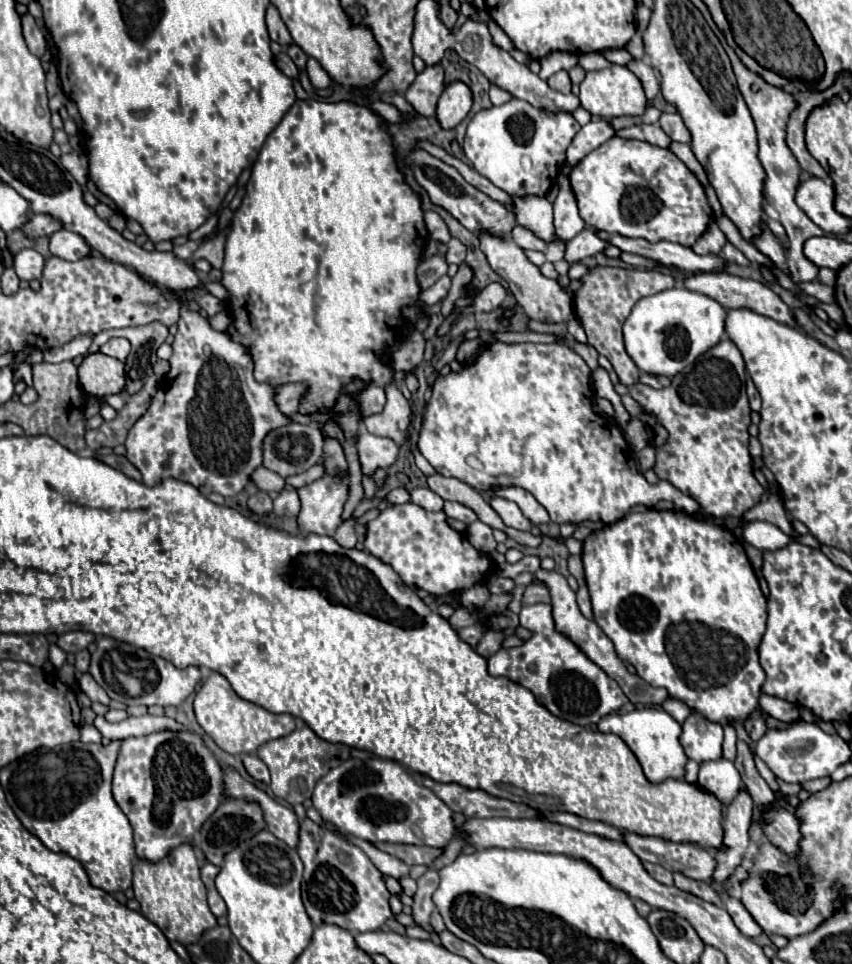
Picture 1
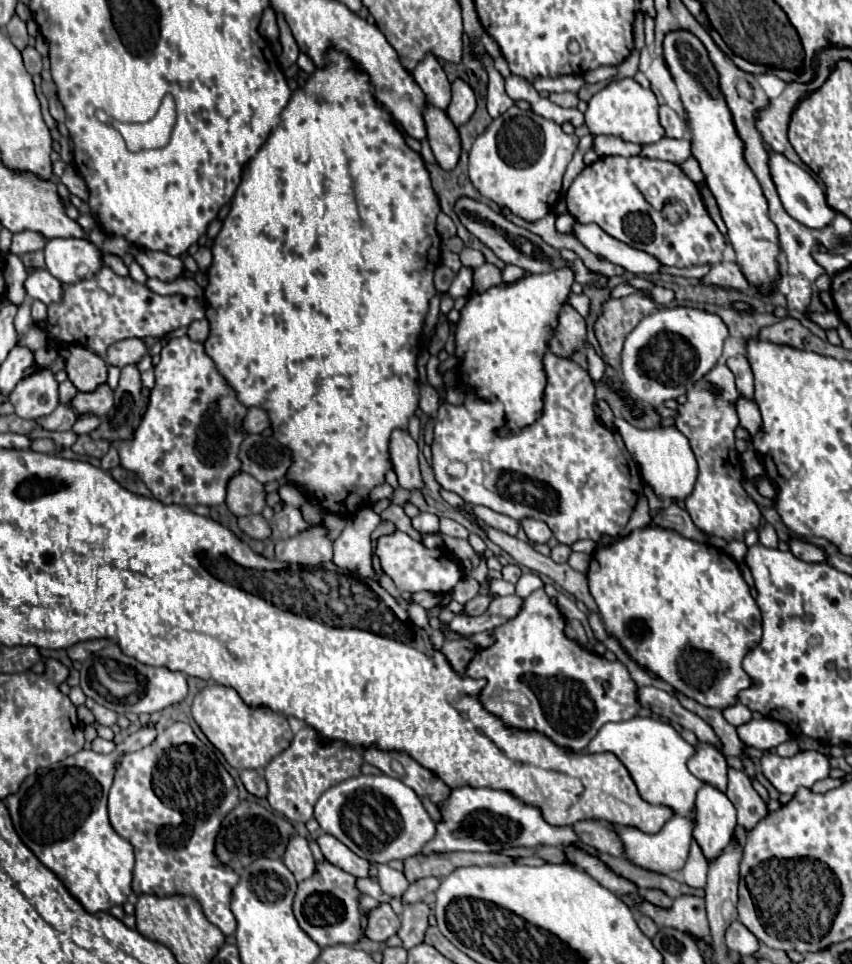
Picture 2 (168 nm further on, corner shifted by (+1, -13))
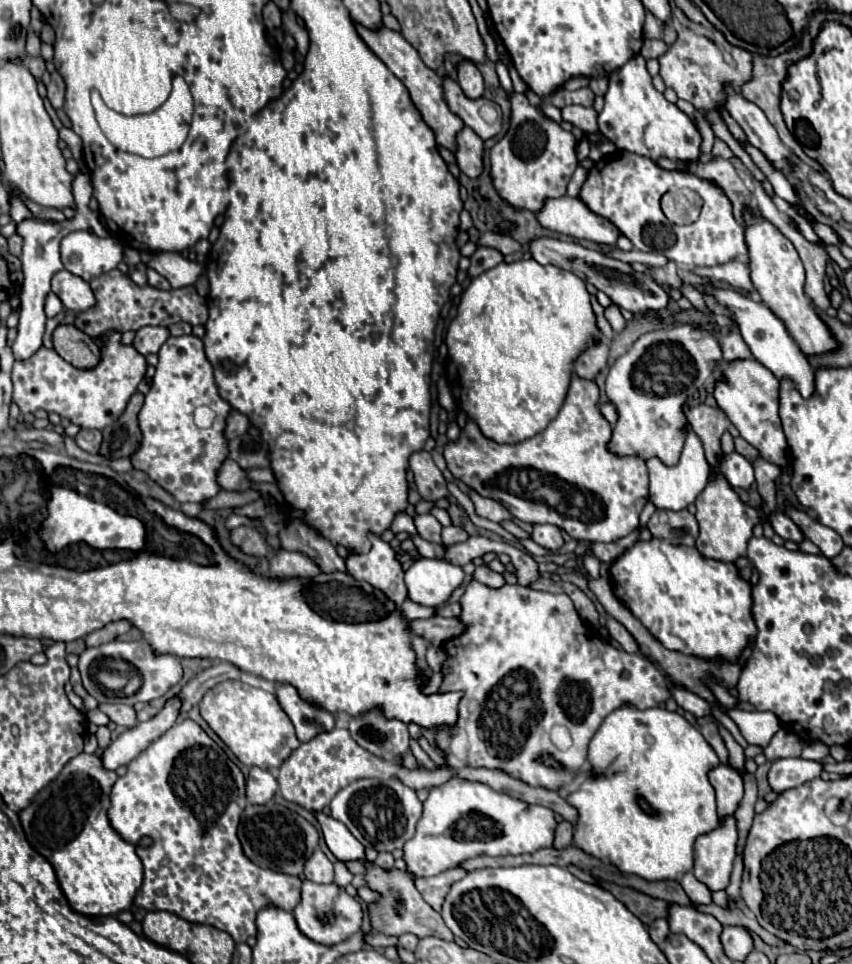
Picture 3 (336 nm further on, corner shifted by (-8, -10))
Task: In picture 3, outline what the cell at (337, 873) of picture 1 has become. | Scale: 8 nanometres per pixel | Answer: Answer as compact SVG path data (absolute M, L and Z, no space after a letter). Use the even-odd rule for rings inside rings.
M307 879L303 881L301 901L295 907L293 915L297 919L301 933L317 943L323 943L323 945L337 945L337 943L349 939L353 933L357 933L361 929L361 921L363 921L361 903L355 897L351 897L345 891L345 887L339 887L335 883L317 885Z

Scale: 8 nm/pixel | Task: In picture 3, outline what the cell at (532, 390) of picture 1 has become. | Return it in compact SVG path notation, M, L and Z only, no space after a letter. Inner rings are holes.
M571 377L571 385L559 415L547 425L545 431L531 439L501 445L481 433L475 421L467 421L457 441L445 445L445 461L457 481L463 481L469 489L483 497L499 501L515 519L525 523L551 523L563 529L577 541L615 541L629 535L639 525L639 515L649 499L649 475L645 461L639 455L615 455L609 451L611 425L599 411L599 387L595 381Z

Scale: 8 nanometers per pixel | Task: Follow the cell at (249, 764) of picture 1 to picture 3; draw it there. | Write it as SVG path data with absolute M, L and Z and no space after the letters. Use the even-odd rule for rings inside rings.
M251 767L249 777L247 777L247 801L255 805L267 803L277 791L277 781L275 777L259 767Z

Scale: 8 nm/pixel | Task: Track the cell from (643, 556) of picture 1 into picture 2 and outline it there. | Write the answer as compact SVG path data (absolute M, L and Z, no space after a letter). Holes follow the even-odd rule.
M632 530L626 538L612 546L598 548L592 554L588 584L608 634L626 648L636 664L652 670L672 688L704 706L724 710L738 700L738 690L750 686L750 678L742 670L742 658L758 646L762 638L760 608L736 562L722 550L706 542L682 538L680 534L674 534L674 530Z

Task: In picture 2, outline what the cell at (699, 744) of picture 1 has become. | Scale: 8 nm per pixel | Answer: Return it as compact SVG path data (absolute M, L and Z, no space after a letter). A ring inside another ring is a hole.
M700 742L700 746L696 748L696 754L688 760L688 770L698 780L712 784L720 792L726 790L726 782L728 782L726 768L728 768L726 758L712 746L706 746L704 742Z

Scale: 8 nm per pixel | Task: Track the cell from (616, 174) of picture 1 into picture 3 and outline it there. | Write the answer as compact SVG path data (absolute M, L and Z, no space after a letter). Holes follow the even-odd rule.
M615 151L601 157L591 167L587 181L581 187L579 199L583 199L583 203L587 203L587 207L597 215L609 219L639 251L661 253L679 265L713 267L747 253L743 225L733 219L729 199L715 183L699 179L689 171L661 169L655 161L631 151ZM671 187L689 187L701 195L703 209L693 225L677 227L663 215L659 199Z

